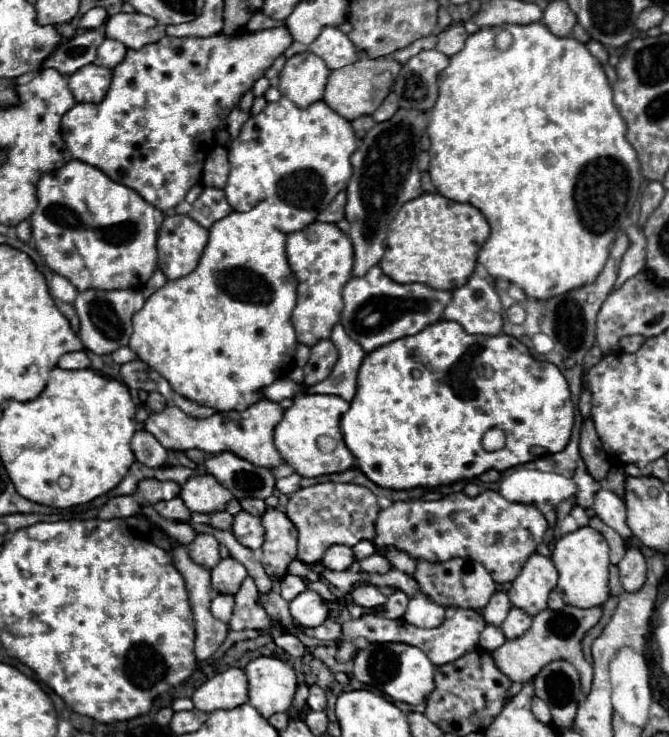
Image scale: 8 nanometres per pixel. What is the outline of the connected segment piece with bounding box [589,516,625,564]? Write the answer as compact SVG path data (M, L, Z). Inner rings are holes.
M593 516L591 518L591 522L589 522L589 526L591 528L595 528L597 532L601 532L603 536L605 536L605 540L607 540L607 544L609 544L609 556L611 556L611 562L615 564L615 562L619 562L621 558L623 558L623 554L625 554L625 540L613 530L613 528L609 528L603 520L599 520L597 516Z

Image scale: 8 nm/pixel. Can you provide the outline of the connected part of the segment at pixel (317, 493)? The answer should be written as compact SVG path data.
M323 482L297 490L289 496L287 516L299 530L299 560L315 564L331 544L357 544L361 540L373 540L379 510L377 496L369 488L357 484Z

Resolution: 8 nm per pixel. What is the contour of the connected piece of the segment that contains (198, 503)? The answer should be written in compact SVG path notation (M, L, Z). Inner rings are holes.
M201 474L201 476L191 476L183 486L179 494L185 502L185 506L191 512L219 512L225 510L227 502L233 498L225 486L221 486L211 474Z

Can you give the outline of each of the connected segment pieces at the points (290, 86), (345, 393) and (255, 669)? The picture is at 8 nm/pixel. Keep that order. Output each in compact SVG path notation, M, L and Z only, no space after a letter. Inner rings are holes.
M301 52L285 62L279 74L279 92L299 108L307 108L323 98L327 78L329 70L319 56Z
M337 324L331 332L331 340L339 350L339 360L335 364L335 368L331 370L329 378L311 386L307 392L313 394L331 394L341 396L343 400L351 402L351 398L355 396L355 384L357 384L357 372L359 366L365 358L365 352L361 350L361 346L357 346L357 342L353 342L341 324Z
M271 656L255 658L245 666L245 674L247 674L247 682L249 682L249 704L255 706L263 718L289 710L295 690L297 690L297 676L283 660L271 658Z

